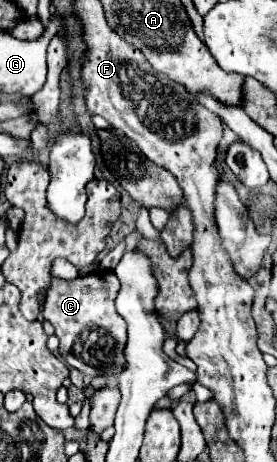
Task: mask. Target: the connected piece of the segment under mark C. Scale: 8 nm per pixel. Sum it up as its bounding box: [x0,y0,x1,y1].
[42,271,126,375]

